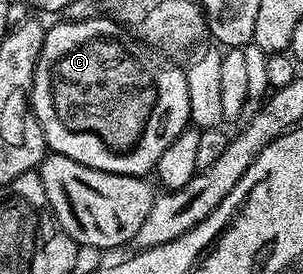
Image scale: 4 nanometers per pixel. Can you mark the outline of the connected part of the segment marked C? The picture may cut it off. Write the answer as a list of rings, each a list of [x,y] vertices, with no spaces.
[[[98,17],[91,20],[66,20],[58,21],[46,28],[44,44],[41,45],[41,53],[36,63],[36,69],[33,73],[32,89],[30,91],[30,107],[35,112],[35,117],[44,131],[44,141],[56,155],[64,155],[72,158],[73,161],[79,162],[86,167],[101,169],[109,173],[118,175],[137,175],[146,176],[154,172],[155,166],[159,163],[161,153],[173,140],[179,136],[182,131],[188,130],[191,123],[191,114],[189,113],[189,85],[187,84],[187,72],[182,66],[170,63],[166,59],[162,50],[148,45],[144,40],[136,37],[127,28],[116,23],[110,17]]]

